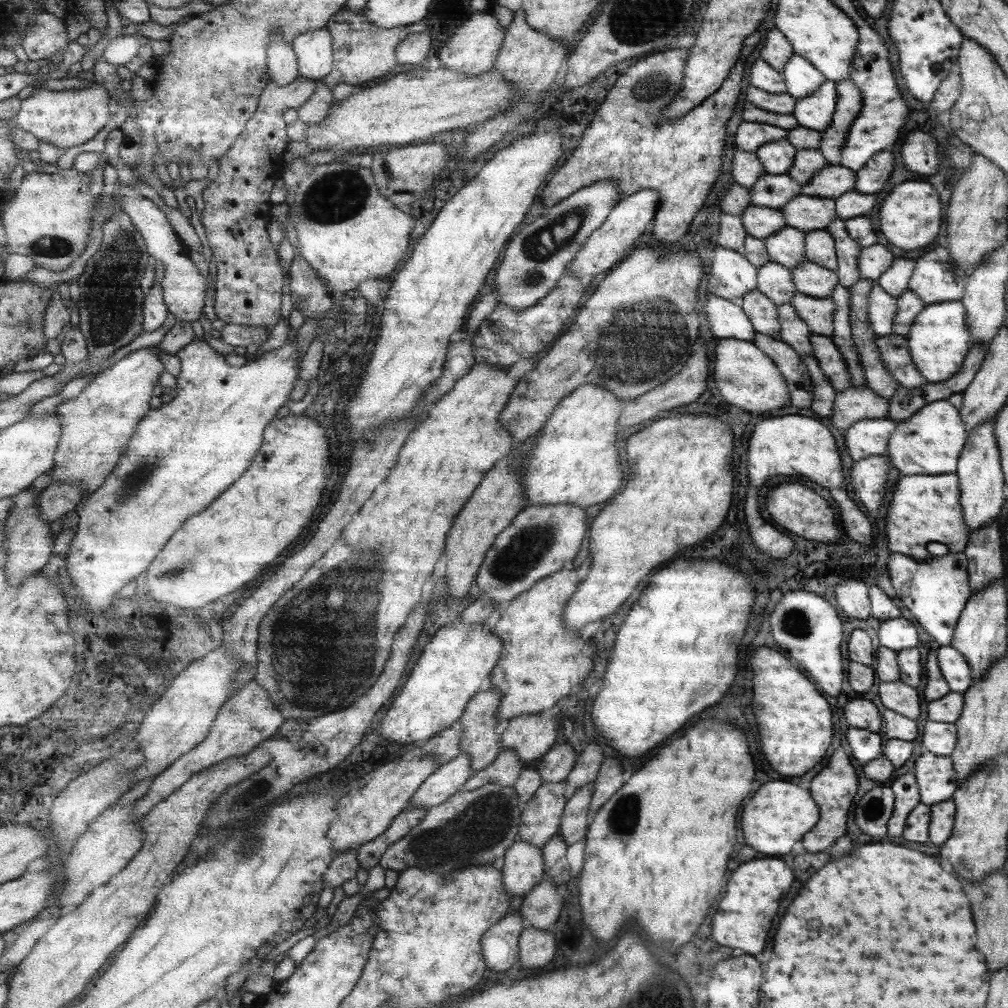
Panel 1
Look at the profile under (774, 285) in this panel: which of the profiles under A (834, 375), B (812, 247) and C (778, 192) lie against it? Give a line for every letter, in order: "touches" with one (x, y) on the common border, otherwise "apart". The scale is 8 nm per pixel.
A: apart
B: apart
C: apart

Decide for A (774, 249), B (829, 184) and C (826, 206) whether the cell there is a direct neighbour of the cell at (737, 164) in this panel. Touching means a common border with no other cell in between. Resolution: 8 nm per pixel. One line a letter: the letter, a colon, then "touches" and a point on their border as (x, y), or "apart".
A: apart
B: apart
C: apart

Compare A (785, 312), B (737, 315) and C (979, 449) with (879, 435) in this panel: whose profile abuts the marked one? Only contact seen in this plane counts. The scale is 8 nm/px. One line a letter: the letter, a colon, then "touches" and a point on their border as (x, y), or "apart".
A: apart
B: apart
C: apart

